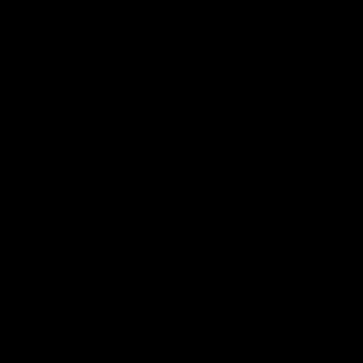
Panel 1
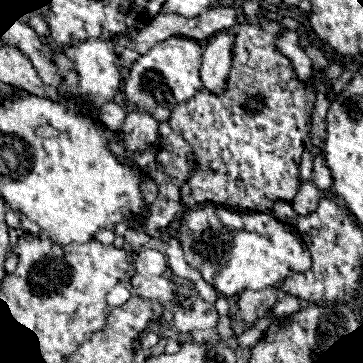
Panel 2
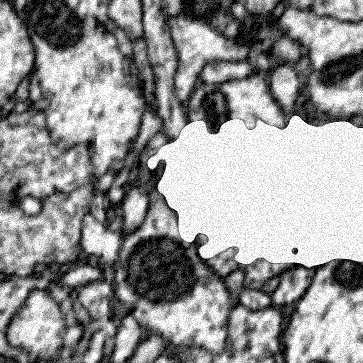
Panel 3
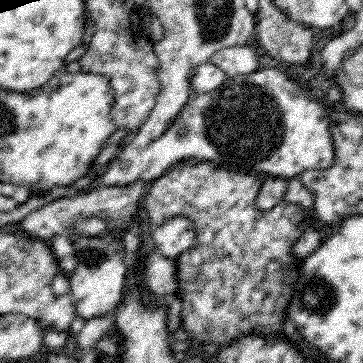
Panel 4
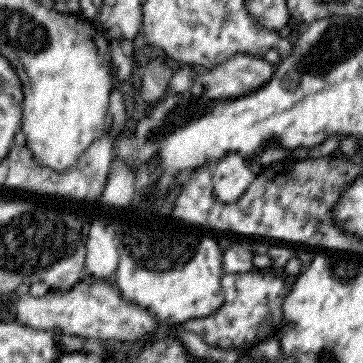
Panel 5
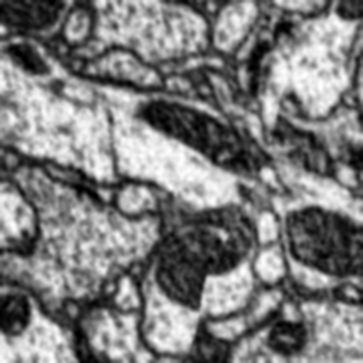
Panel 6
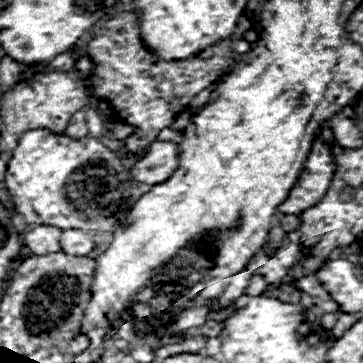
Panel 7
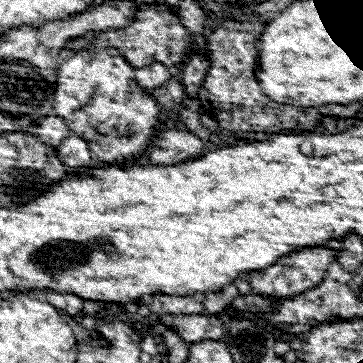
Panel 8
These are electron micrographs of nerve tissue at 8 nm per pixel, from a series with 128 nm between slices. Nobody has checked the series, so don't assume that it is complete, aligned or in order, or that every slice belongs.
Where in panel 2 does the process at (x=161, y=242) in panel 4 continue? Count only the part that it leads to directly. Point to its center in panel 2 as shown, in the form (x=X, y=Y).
(x=215, y=71)

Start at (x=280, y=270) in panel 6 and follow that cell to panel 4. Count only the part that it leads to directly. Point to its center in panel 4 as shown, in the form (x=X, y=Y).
(x=241, y=58)

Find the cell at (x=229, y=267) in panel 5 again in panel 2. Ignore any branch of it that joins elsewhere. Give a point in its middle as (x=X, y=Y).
(x=306, y=201)

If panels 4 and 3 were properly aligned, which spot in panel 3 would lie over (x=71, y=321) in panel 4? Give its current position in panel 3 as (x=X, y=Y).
(x=264, y=59)

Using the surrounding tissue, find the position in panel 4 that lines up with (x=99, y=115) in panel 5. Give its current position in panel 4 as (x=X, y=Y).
(x=70, y=149)

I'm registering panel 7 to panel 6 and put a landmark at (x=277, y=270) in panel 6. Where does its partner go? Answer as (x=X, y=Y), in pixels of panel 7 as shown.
(x=41, y=245)

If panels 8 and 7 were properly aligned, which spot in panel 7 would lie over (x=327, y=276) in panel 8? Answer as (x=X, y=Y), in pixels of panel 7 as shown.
(x=338, y=159)

